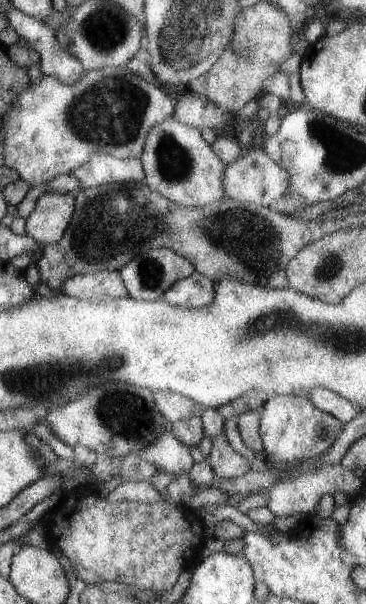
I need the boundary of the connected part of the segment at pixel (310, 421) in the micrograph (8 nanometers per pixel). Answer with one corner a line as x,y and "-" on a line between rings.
276,394
263,405
260,422
263,452
269,463
280,467
293,461
318,458
338,440
344,424
338,418
316,408
305,394

